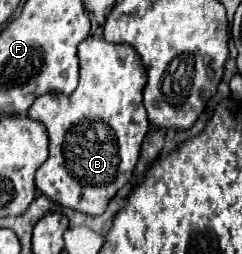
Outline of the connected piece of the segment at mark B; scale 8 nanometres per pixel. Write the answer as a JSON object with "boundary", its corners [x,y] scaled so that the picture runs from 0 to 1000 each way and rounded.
{"boundary":[[[380,142],[355,150],[322,181],[322,228],[331,228],[331,331],[322,331],[322,346],[289,378],[273,378],[273,370],[223,370],[223,362],[215,370],[174,370],[174,378],[149,386],[149,402],[116,433],[116,465],[149,472],[149,480],[174,480],[190,496],[190,512],[198,512],[198,535],[207,535],[198,630],[149,677],[149,740],[174,764],[207,772],[223,795],[240,795],[240,803],[256,803],[273,819],[306,819],[306,827],[322,827],[339,843],[413,850],[438,827],[446,795],[471,780],[471,764],[537,709],[537,693],[554,677],[554,654],[562,654],[562,630],[579,614],[579,567],[587,567],[587,551],[595,551],[595,535],[612,520],[612,465],[603,465],[603,433],[587,417],[587,354],[595,354],[595,331],[603,331],[603,276],[587,260],[579,220],[554,205],[554,189],[537,189],[521,173],[455,173],[430,150],[380,150]]]}

